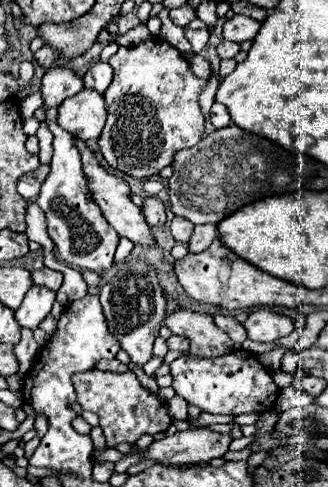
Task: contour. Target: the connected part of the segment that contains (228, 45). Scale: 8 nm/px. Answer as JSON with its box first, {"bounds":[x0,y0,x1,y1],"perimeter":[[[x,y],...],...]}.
{"bounds":[218,41,240,59],"perimeter":[[[222,41],[218,45],[218,57],[220,59],[232,59],[232,57],[236,57],[238,51],[240,51],[240,45],[236,45],[232,41]]]}

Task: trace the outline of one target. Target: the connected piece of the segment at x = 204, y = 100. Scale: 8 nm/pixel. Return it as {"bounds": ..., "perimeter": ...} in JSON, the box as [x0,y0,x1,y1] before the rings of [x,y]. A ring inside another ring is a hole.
{"bounds":[200,77,218,115],"perimeter":[[[210,77],[210,81],[208,81],[208,85],[206,85],[206,89],[202,91],[202,95],[200,95],[200,107],[202,107],[202,111],[204,111],[204,115],[208,115],[208,111],[210,111],[210,107],[212,107],[212,103],[214,103],[214,93],[216,93],[216,89],[218,89],[218,77]]]}

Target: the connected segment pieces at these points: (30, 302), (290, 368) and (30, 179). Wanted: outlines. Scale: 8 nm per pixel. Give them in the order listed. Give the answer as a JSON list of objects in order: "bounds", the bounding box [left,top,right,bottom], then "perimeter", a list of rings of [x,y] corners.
[{"bounds":[16,285,56,345],"perimeter":[[[32,285],[32,289],[28,289],[22,305],[16,311],[16,319],[18,319],[20,327],[32,329],[34,331],[34,339],[40,345],[46,345],[48,339],[50,339],[50,335],[44,333],[38,325],[50,313],[54,301],[56,301],[56,293],[52,293],[48,287]]]},{"bounds":[282,351,300,375],"perimeter":[[[286,351],[284,353],[284,357],[282,357],[282,369],[286,373],[294,375],[296,369],[298,369],[298,363],[300,363],[300,353],[296,353],[296,351]]]},{"bounds":[18,165,50,203],"perimeter":[[[40,165],[36,171],[26,173],[24,177],[18,179],[18,193],[20,193],[28,203],[34,203],[34,201],[36,201],[36,195],[38,195],[38,191],[40,191],[40,185],[42,185],[44,179],[48,177],[48,171],[50,171],[50,165]]]}]

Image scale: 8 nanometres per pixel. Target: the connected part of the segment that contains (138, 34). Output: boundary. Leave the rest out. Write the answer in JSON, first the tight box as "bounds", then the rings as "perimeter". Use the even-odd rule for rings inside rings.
{"bounds":[115,24,153,46],"perimeter":[[[138,24],[135,28],[129,30],[126,34],[116,37],[115,41],[120,46],[134,46],[138,45],[148,39],[151,39],[153,35],[149,31],[147,25]]]}

